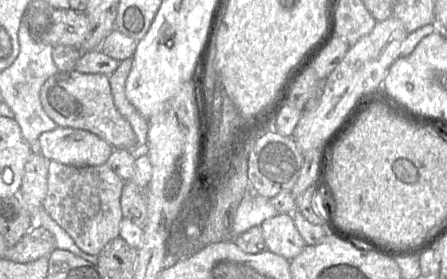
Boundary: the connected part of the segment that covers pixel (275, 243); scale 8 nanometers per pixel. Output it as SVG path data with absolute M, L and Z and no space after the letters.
M278 214L261 224L267 250L291 261L306 247L298 232L292 214Z

